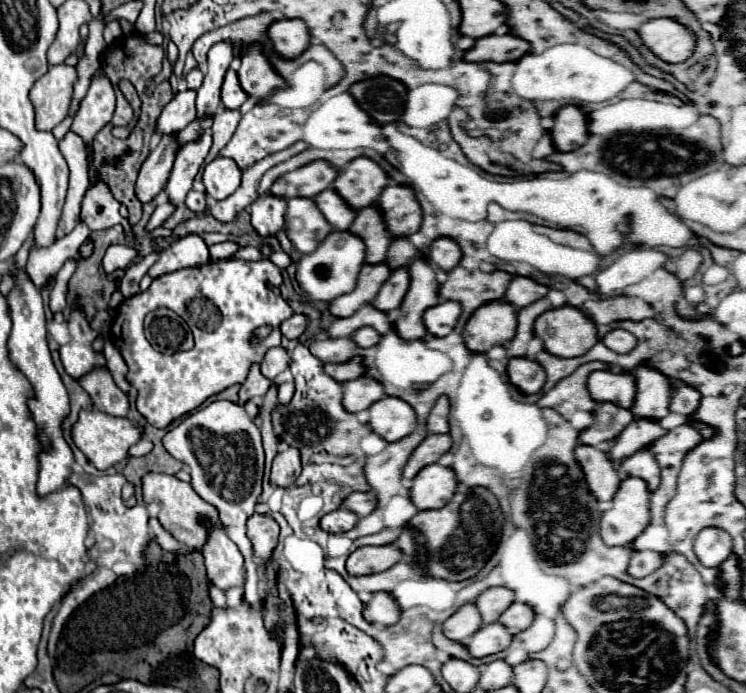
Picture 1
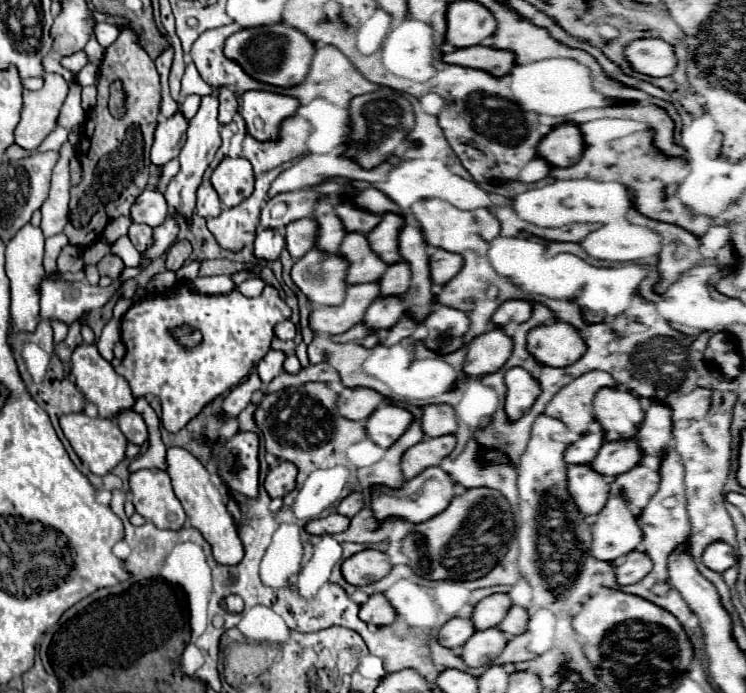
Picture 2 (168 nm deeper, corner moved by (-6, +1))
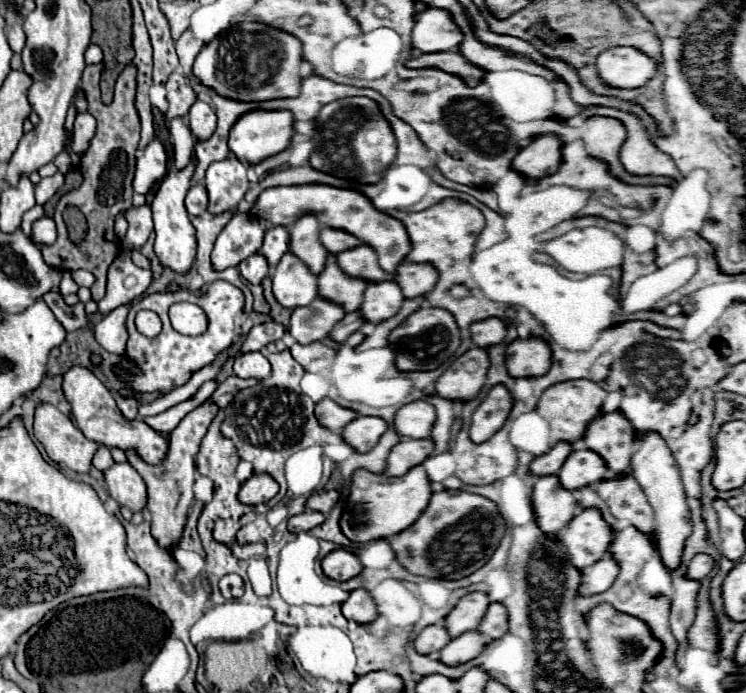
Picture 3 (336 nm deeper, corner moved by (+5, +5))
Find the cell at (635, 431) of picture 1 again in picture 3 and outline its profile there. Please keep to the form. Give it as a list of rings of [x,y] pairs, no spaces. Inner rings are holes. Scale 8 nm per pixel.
[[[572,451],[558,471],[558,481],[562,489],[576,491],[604,479],[606,473],[604,463],[600,463],[592,451]]]

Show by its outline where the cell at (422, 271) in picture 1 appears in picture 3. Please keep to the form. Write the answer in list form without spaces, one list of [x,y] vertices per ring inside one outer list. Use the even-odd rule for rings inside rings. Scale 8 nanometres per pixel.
[[[292,185],[292,187],[272,187],[258,195],[254,207],[248,211],[248,215],[264,219],[272,227],[290,227],[296,219],[300,219],[304,213],[316,215],[320,225],[330,229],[342,229],[354,237],[358,237],[362,243],[372,247],[380,259],[380,267],[388,273],[388,277],[394,275],[396,265],[408,255],[410,243],[408,235],[404,235],[404,227],[400,227],[398,219],[388,217],[386,213],[380,213],[362,193],[352,189],[336,189],[330,185]]]

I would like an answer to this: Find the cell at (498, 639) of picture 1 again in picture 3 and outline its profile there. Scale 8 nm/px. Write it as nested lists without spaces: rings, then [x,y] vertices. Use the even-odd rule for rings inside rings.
[[[468,631],[456,639],[452,639],[442,651],[440,651],[440,661],[448,667],[462,665],[482,653],[486,647],[486,639],[478,631]]]

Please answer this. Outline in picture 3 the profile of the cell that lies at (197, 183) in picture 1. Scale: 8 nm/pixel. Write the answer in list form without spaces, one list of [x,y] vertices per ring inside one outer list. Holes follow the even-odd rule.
[[[196,183],[190,187],[188,195],[186,195],[186,209],[190,215],[202,215],[208,207],[208,193],[206,187],[202,183]]]

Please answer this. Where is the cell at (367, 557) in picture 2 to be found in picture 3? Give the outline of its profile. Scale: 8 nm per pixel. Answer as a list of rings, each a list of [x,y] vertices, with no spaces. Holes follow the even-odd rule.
[[[336,549],[332,553],[328,553],[324,559],[322,559],[322,571],[328,579],[334,579],[334,581],[346,581],[346,579],[352,579],[356,577],[360,571],[362,571],[362,565],[360,561],[356,559],[356,555],[344,551],[344,549]]]

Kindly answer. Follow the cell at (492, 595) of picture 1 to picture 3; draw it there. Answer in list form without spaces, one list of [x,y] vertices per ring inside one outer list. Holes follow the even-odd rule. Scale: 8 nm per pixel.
[[[468,593],[458,601],[458,605],[446,615],[446,631],[452,639],[460,637],[466,631],[474,631],[488,609],[488,595],[484,593]]]

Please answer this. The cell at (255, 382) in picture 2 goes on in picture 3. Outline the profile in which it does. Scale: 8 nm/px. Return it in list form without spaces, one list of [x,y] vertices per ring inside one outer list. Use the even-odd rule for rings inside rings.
[[[196,407],[192,413],[188,413],[178,427],[172,431],[170,439],[170,453],[166,457],[166,465],[148,465],[142,459],[136,459],[136,451],[126,451],[128,463],[136,467],[136,471],[142,475],[146,487],[148,487],[148,513],[150,513],[150,533],[156,539],[158,547],[166,549],[168,553],[174,551],[174,547],[180,543],[186,521],[188,521],[188,507],[194,499],[192,485],[194,485],[194,459],[198,455],[200,439],[204,437],[204,431],[208,429],[208,423],[212,421],[212,415],[218,413],[218,407]]]

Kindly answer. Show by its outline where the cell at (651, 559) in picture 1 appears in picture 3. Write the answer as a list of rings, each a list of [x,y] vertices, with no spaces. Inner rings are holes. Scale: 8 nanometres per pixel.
[[[608,557],[608,559],[594,563],[592,567],[586,567],[580,575],[582,575],[582,579],[580,579],[578,595],[590,597],[590,595],[606,591],[614,583],[614,579],[618,575],[618,563]]]

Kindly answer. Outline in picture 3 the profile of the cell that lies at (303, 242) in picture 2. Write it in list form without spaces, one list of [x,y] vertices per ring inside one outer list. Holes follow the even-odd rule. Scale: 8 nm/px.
[[[270,227],[264,235],[264,243],[260,245],[258,253],[266,259],[268,265],[276,265],[286,251],[288,251],[288,229]]]

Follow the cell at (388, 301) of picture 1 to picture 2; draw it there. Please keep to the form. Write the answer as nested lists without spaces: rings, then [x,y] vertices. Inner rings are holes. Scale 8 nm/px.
[[[383,295],[371,303],[363,323],[367,323],[373,329],[391,329],[401,319],[403,313],[405,307],[399,295]]]

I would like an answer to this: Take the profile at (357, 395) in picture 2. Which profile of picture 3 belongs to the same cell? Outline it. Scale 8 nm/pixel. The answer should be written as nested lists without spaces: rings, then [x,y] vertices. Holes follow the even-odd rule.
[[[322,399],[320,403],[316,403],[314,415],[322,427],[326,427],[334,433],[340,433],[344,425],[348,425],[352,419],[356,419],[354,411],[336,405],[332,399]]]

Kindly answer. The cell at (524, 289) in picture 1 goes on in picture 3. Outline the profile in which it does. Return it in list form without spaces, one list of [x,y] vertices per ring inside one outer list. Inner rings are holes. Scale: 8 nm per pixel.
[[[490,317],[484,321],[472,323],[470,333],[472,333],[472,341],[476,347],[488,349],[488,347],[498,345],[506,339],[506,323],[496,319],[496,317]]]

